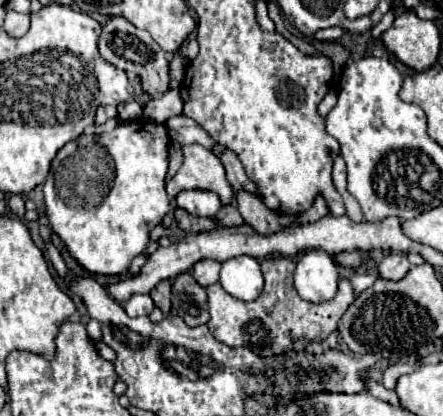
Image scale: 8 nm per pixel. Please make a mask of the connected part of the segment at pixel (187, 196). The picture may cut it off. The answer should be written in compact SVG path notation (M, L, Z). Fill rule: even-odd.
M182 191L176 195L176 205L196 217L214 217L222 203L210 191Z

